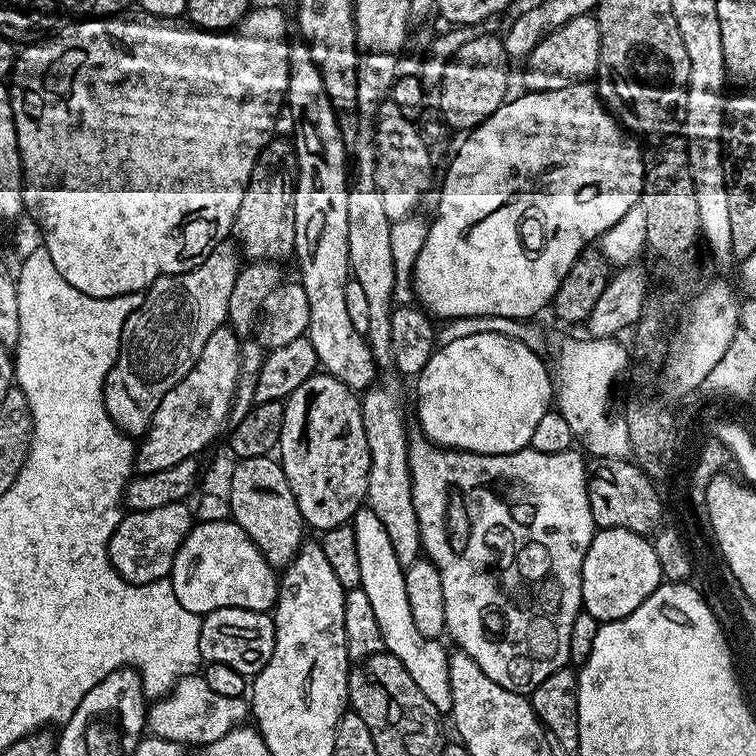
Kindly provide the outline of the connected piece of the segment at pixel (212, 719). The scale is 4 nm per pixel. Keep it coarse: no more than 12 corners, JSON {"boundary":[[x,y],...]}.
{"boundary":[[182,677],[149,707],[151,735],[203,746],[241,727],[244,696]]}

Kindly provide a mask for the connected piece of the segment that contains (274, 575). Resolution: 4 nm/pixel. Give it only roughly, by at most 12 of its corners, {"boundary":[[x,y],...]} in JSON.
{"boundary":[[231,518],[193,523],[172,563],[196,618],[271,613],[277,569]]}

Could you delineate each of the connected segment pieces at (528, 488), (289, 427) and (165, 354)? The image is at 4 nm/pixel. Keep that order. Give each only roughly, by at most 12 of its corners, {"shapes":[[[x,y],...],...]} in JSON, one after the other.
{"shapes":[[[409,439],[446,632],[498,686],[569,663],[579,451]],[[327,374],[283,401],[280,468],[323,534],[365,503],[361,397]],[[217,250],[159,276],[104,379],[120,431],[143,437],[164,395],[227,321]]]}

